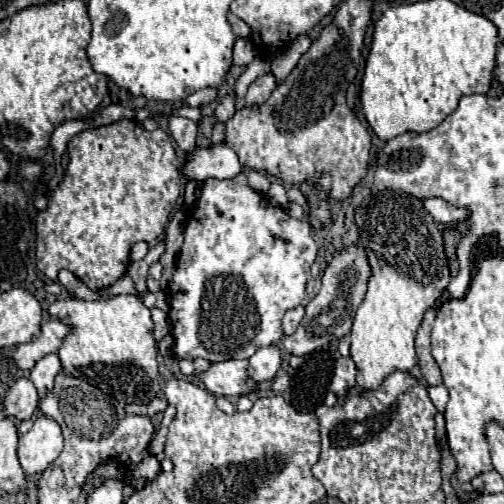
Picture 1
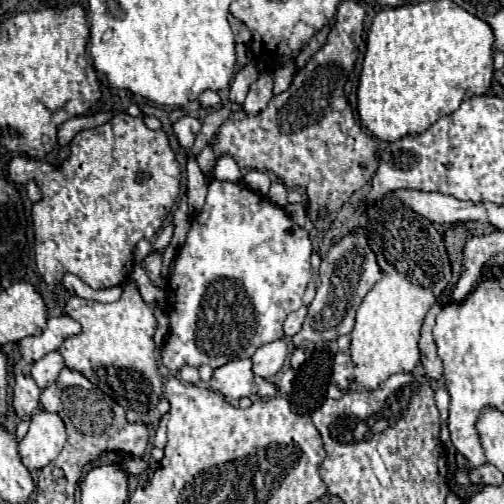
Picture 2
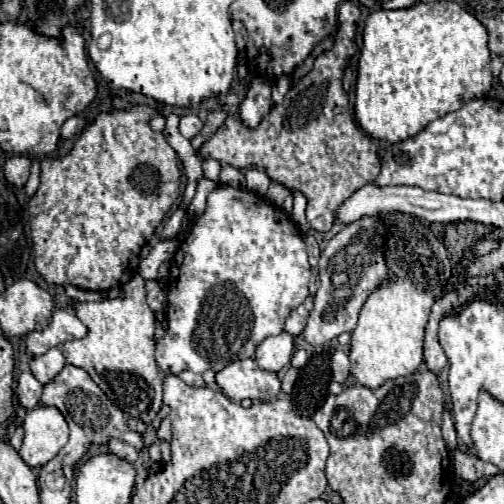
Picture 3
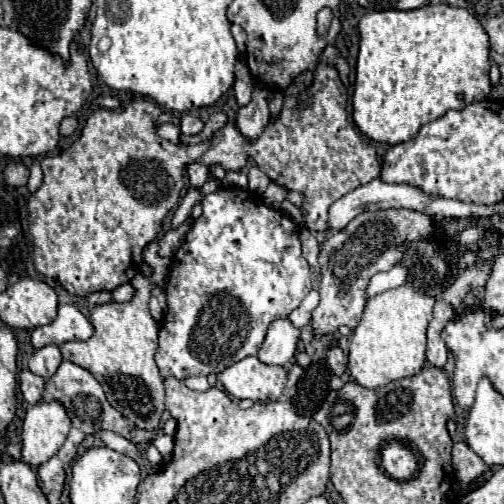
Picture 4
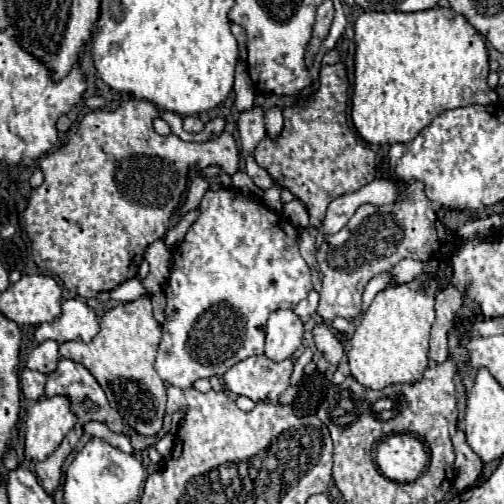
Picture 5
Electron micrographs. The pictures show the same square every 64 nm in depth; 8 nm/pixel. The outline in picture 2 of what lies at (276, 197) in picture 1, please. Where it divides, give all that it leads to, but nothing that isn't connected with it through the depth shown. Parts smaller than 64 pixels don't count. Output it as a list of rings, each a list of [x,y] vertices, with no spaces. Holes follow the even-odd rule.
[[[272,182],[270,190],[268,190],[268,200],[270,200],[272,204],[284,208],[284,206],[288,204],[288,202],[286,202],[286,194],[288,194],[288,190],[286,190],[286,186],[284,186],[282,182]]]

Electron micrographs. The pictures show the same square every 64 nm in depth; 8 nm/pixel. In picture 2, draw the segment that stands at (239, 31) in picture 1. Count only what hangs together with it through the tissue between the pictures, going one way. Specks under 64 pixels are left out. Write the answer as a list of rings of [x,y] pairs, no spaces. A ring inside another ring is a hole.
[[[230,16],[228,20],[230,20],[232,32],[234,32],[234,36],[236,36],[236,42],[240,42],[240,44],[246,44],[246,42],[250,40],[250,32],[248,32],[246,24],[244,24],[244,22],[240,22],[240,20],[236,20],[234,16]]]

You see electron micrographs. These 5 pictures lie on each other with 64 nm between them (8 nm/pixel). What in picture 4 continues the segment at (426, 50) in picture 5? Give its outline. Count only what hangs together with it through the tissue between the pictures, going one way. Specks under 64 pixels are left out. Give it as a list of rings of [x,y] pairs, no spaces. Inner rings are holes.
[[[442,2],[442,4],[428,4],[424,8],[418,10],[384,10],[384,12],[368,12],[360,18],[358,22],[358,32],[360,32],[360,52],[358,52],[358,60],[356,60],[356,84],[354,84],[354,96],[352,96],[352,118],[356,122],[356,126],[360,128],[360,132],[364,136],[368,136],[374,142],[384,142],[384,144],[400,144],[400,142],[408,142],[412,140],[418,130],[444,116],[448,110],[460,110],[466,104],[472,102],[482,102],[482,100],[490,100],[490,80],[488,80],[488,70],[490,70],[490,58],[488,58],[488,36],[484,36],[484,28],[480,26],[480,22],[470,14],[464,12],[464,8],[452,8],[450,4]]]

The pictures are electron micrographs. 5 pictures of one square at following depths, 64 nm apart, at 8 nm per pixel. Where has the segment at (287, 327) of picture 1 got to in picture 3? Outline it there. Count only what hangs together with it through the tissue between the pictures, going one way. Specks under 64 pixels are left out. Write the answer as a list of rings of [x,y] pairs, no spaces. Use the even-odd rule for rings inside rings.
[[[306,298],[306,300],[286,318],[286,328],[288,328],[288,332],[292,332],[294,336],[298,336],[298,334],[304,330],[306,320],[308,320],[308,314],[310,314],[312,308],[314,308],[314,300],[312,300],[312,298]]]

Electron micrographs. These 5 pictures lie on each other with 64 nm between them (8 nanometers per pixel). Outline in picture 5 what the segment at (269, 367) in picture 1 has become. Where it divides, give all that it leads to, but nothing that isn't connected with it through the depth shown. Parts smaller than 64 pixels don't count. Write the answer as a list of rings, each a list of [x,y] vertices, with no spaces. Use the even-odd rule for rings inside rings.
[[[276,310],[268,318],[264,354],[276,362],[290,358],[302,344],[304,322],[292,310]]]

